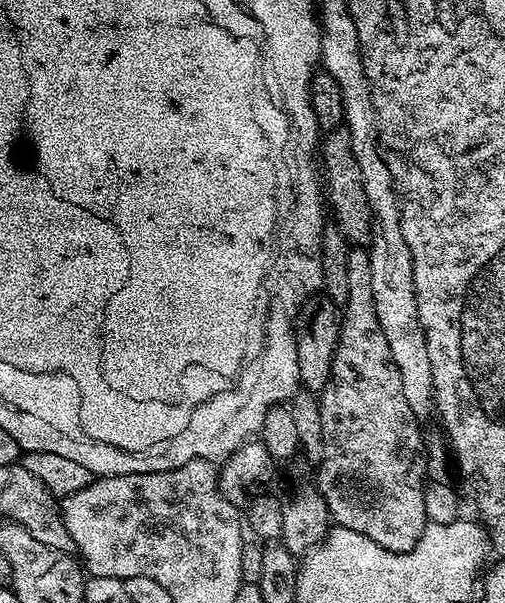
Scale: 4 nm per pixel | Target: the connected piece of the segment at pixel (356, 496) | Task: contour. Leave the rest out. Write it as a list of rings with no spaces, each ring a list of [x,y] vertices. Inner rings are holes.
[[[349,248],[348,274],[350,291],[348,302],[342,306],[338,347],[334,351],[330,379],[318,394],[324,455],[318,462],[320,470],[317,473],[315,470],[314,480],[320,487],[322,499],[326,499],[329,518],[339,528],[358,531],[358,535],[366,535],[366,539],[374,539],[374,543],[382,547],[405,553],[418,543],[428,524],[424,498],[428,471],[426,437],[420,434],[417,413],[406,403],[406,395],[402,395],[402,375],[394,363],[394,355],[390,355],[390,343],[386,343],[386,335],[382,335],[378,311],[374,311],[367,248]]]

